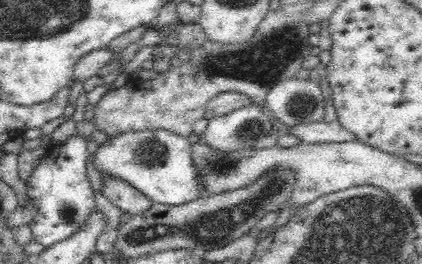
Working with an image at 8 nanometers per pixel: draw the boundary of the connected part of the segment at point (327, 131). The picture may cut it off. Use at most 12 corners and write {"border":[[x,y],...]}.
{"border":[[338,121],[281,126],[308,144],[350,142]]}

